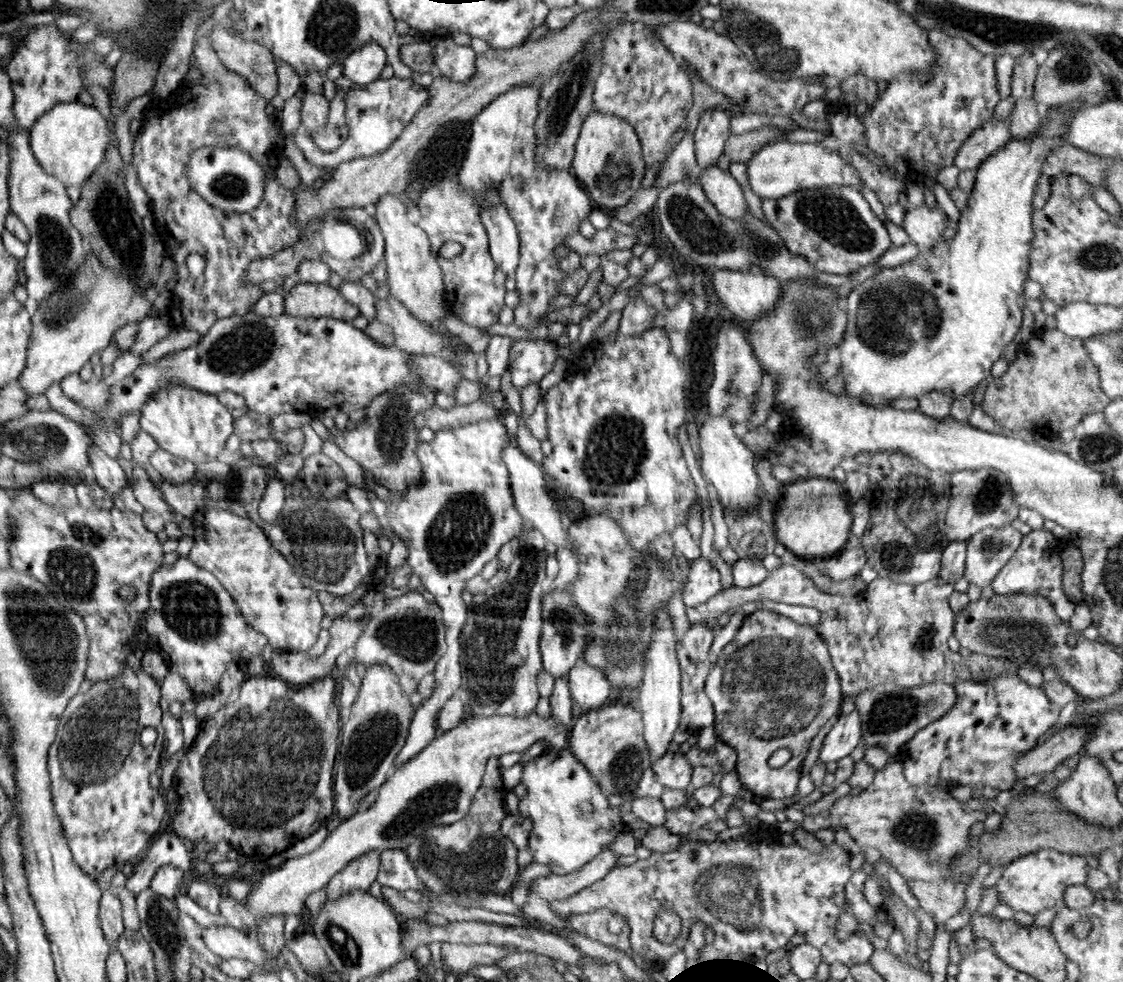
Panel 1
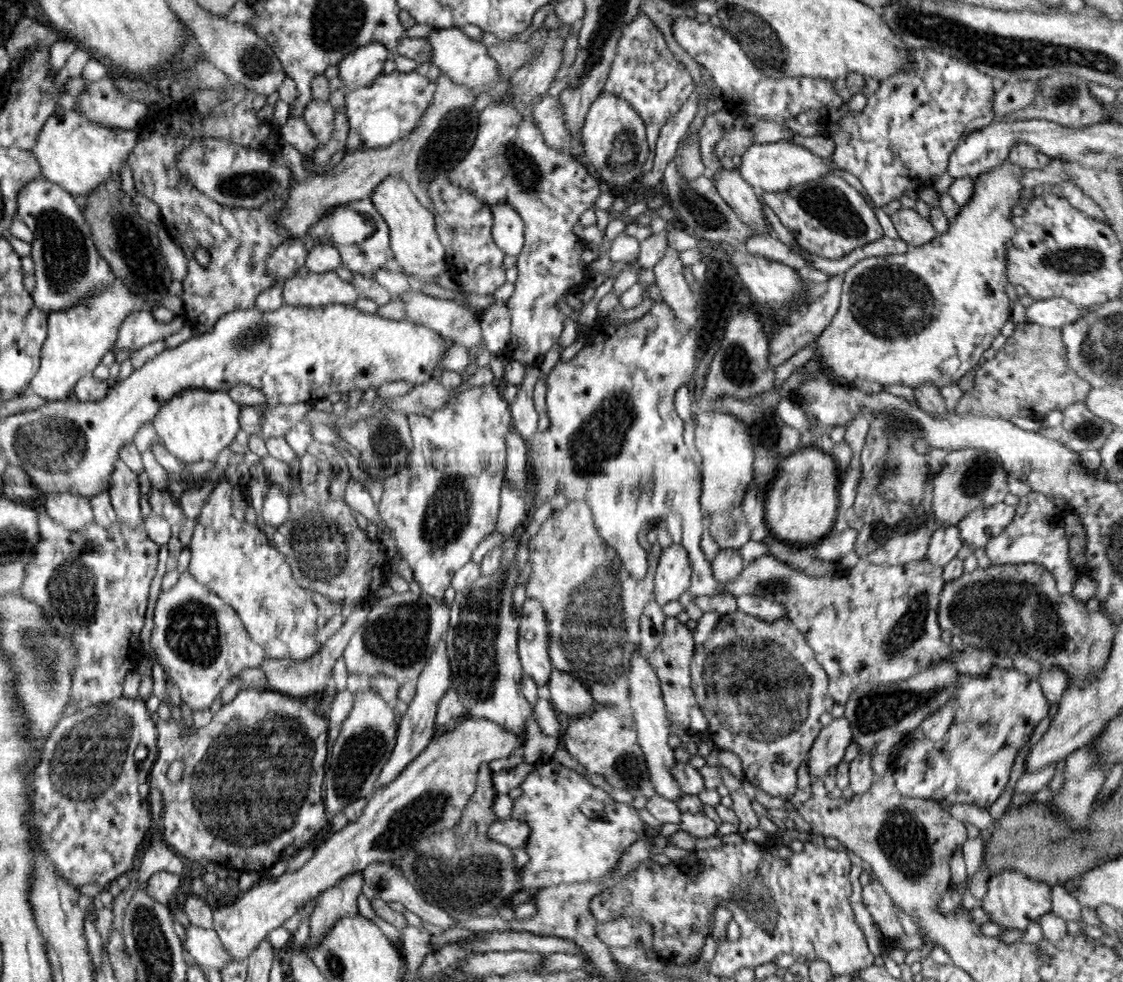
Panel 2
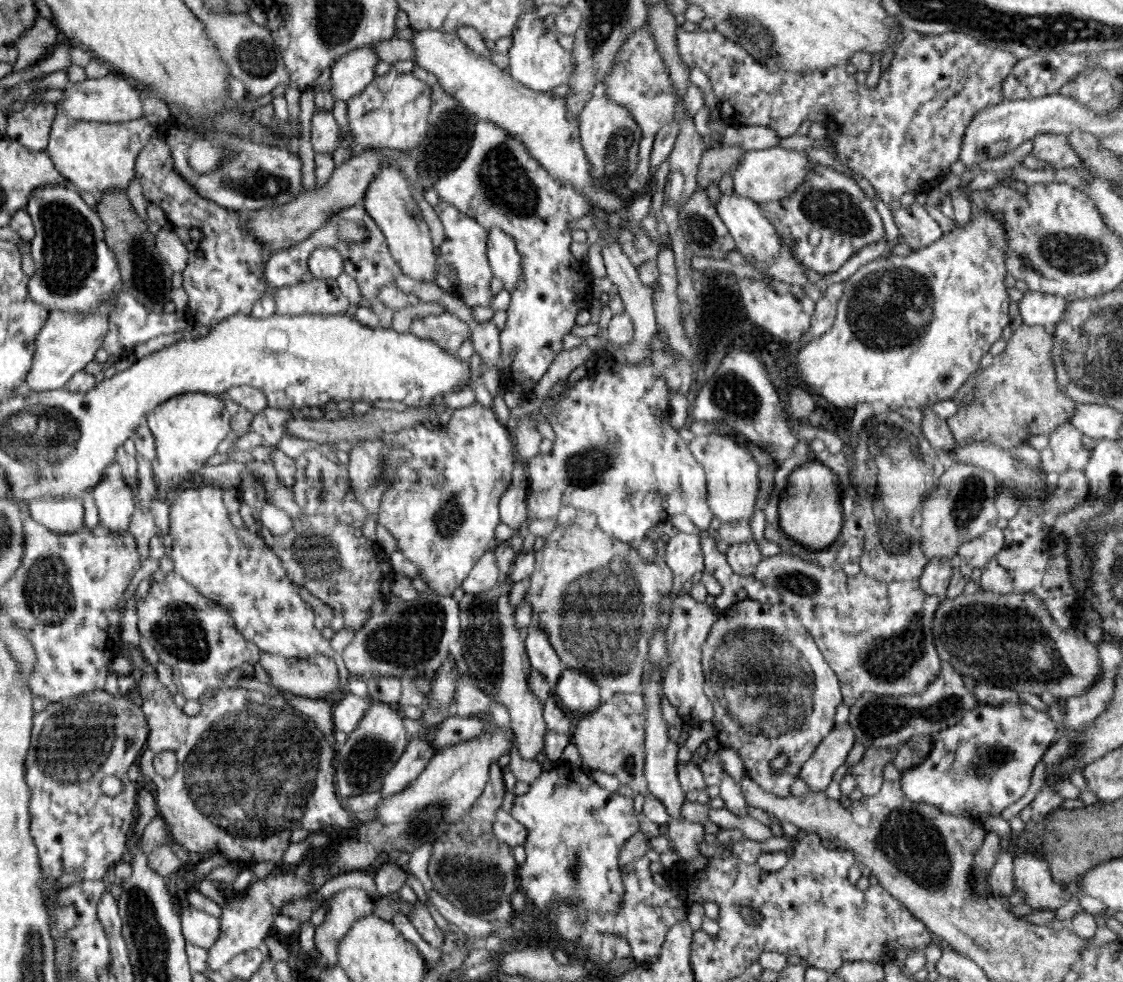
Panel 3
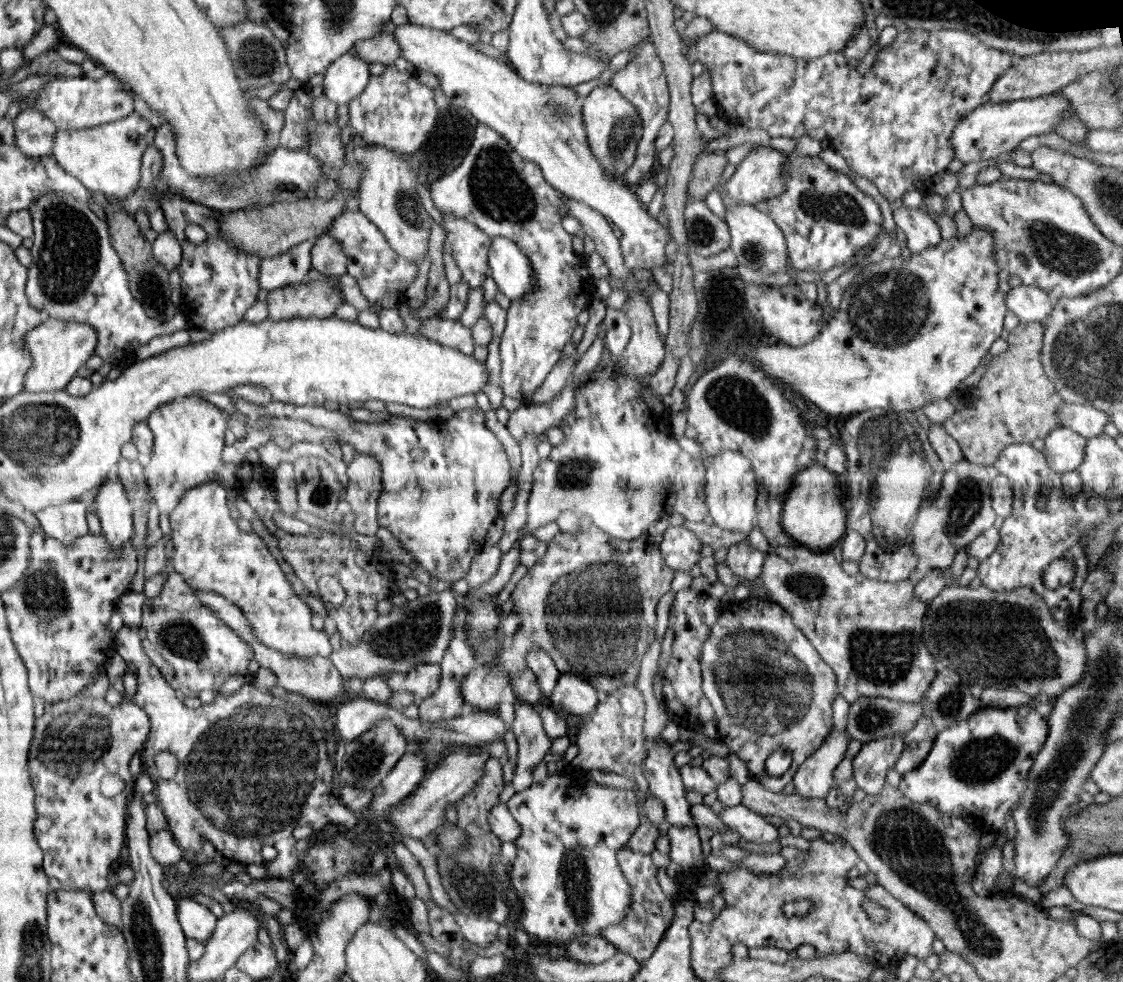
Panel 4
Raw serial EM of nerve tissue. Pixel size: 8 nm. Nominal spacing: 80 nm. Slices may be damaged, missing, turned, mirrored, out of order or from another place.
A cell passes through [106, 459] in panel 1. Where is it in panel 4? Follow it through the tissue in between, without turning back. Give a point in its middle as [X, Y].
[115, 513]

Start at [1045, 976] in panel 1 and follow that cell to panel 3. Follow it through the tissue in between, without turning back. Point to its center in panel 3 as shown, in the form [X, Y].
[923, 857]

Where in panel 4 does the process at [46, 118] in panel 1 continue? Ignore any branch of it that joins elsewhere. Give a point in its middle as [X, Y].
[108, 159]

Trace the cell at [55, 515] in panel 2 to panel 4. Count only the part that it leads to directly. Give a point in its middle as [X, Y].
[68, 522]

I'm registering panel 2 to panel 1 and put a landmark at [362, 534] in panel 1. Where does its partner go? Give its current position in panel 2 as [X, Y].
[358, 529]

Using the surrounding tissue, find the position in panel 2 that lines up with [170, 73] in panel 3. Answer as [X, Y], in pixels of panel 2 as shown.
[164, 75]

